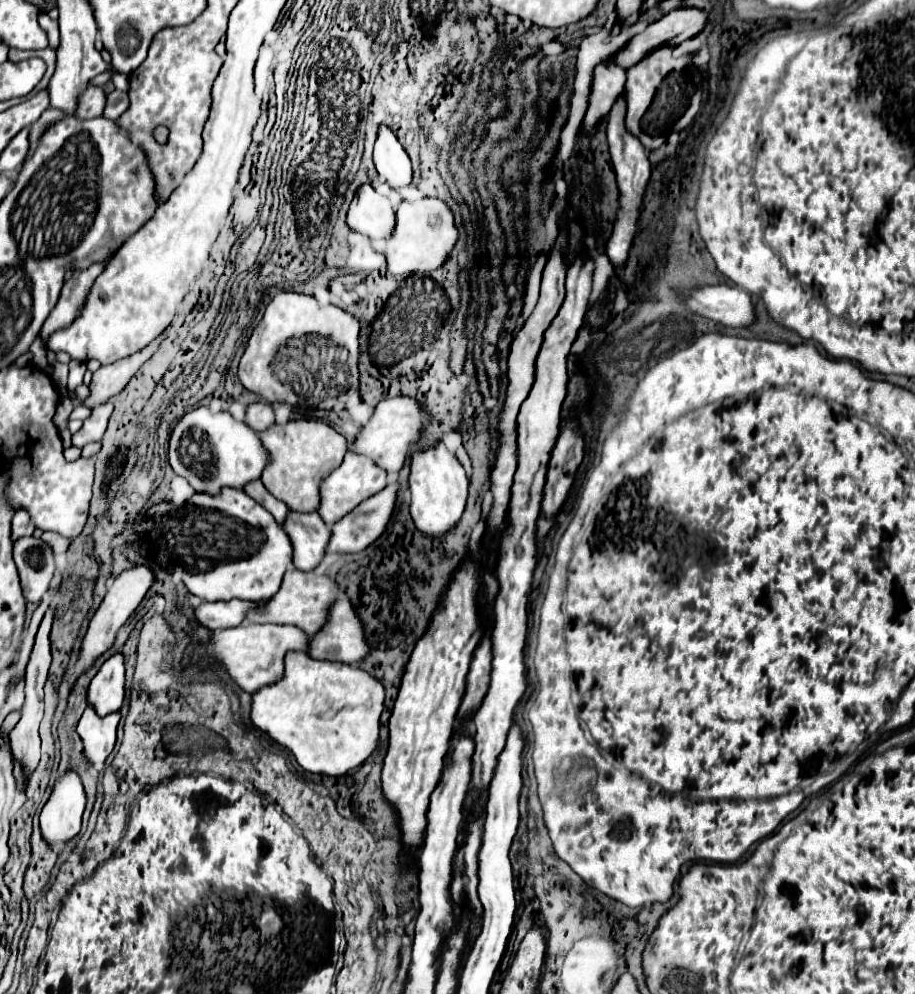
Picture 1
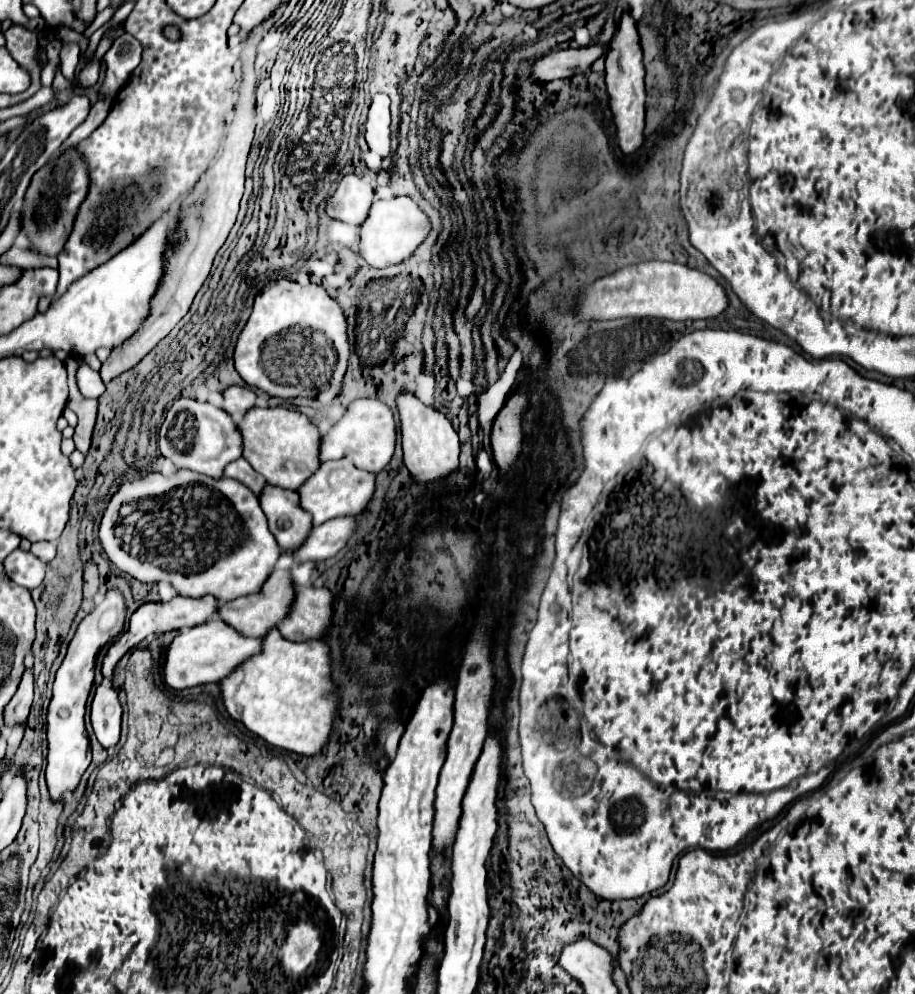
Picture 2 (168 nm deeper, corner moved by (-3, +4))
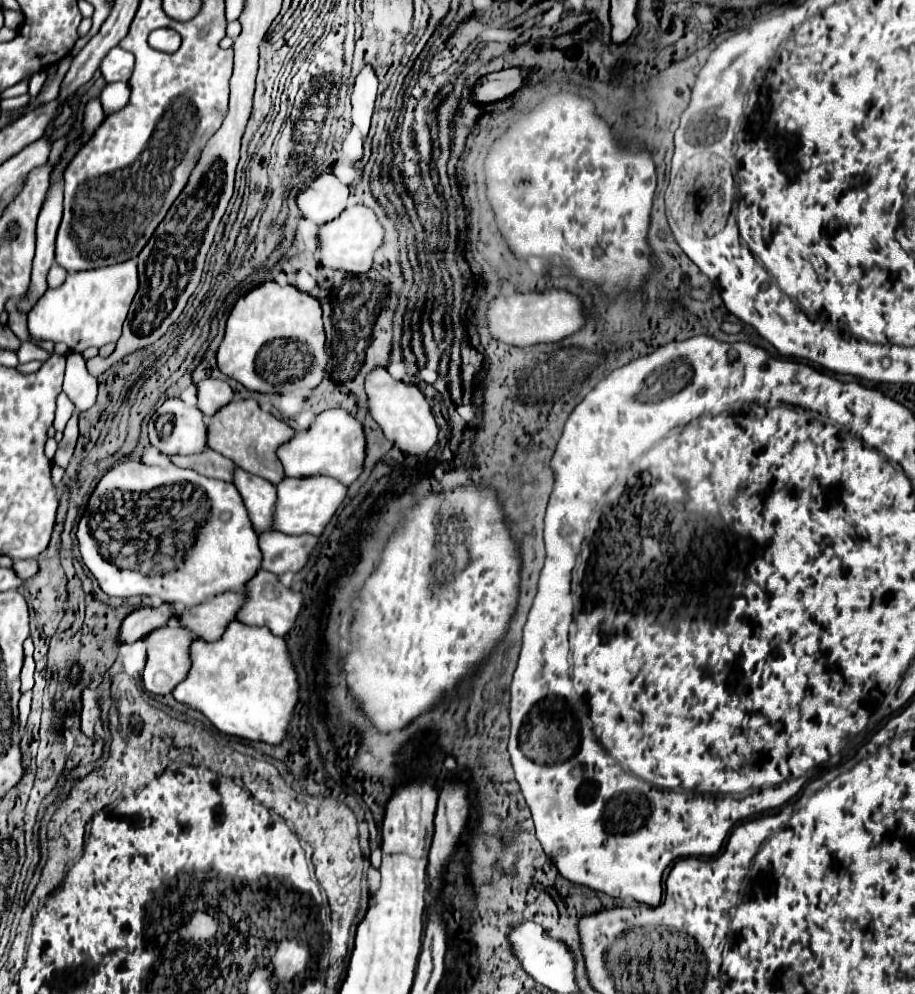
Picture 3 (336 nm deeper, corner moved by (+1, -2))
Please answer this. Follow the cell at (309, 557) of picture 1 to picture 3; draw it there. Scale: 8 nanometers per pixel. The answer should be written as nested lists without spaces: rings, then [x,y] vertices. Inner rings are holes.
[[[241,469],[239,473],[235,473],[233,485],[239,489],[243,497],[243,503],[249,511],[255,531],[257,533],[273,531],[273,515],[275,515],[275,503],[277,503],[275,485]]]

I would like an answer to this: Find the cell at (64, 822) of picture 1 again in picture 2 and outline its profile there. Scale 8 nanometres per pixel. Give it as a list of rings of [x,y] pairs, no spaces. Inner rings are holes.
[[[107,591],[105,599],[97,609],[93,609],[77,627],[75,637],[67,647],[67,655],[55,675],[53,699],[47,713],[47,787],[53,799],[63,799],[67,793],[75,791],[81,775],[91,763],[89,739],[85,731],[85,703],[93,685],[95,657],[99,649],[123,631],[125,623],[125,601],[121,591]]]

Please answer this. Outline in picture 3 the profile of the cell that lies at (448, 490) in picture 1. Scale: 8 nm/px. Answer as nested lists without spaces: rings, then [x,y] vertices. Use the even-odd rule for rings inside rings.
[[[375,369],[367,375],[365,389],[369,395],[369,411],[373,419],[399,451],[415,457],[425,457],[439,445],[439,427],[435,423],[431,407],[425,395],[415,385],[393,379],[385,369]]]

